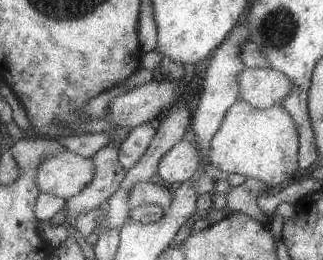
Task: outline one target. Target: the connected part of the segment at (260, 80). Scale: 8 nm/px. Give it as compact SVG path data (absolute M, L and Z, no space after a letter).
M246 68L241 73L238 81L241 85L240 99L245 100L247 104L259 110L265 110L281 104L293 86L293 84L290 83L289 77L272 68Z

